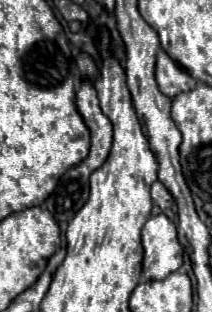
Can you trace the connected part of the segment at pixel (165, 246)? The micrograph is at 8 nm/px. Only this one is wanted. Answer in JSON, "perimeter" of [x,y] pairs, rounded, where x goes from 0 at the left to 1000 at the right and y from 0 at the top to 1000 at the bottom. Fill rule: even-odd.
{"perimeter":[[[783,686],[717,692],[670,731],[679,865],[708,897],[774,897],[802,872],[858,853],[868,795],[840,776],[840,744]]]}

